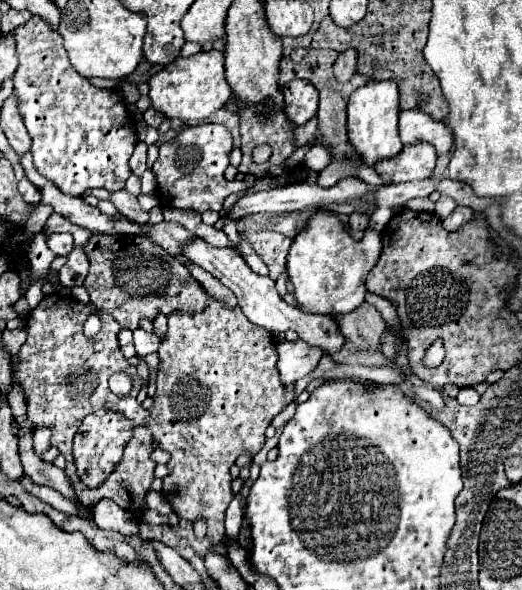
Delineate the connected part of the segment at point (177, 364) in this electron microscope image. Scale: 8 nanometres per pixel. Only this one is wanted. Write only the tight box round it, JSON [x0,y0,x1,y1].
[148,296,294,544]

